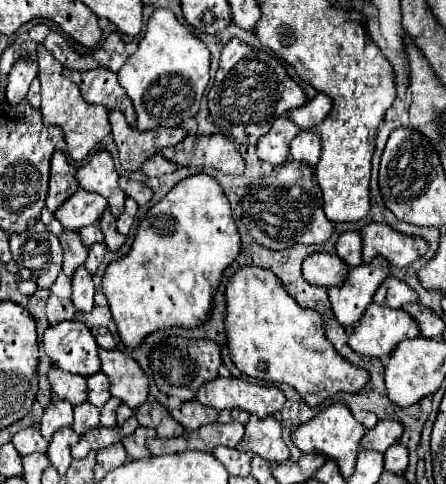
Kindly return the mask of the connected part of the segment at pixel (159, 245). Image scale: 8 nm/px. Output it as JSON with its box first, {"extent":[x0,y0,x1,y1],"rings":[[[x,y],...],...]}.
{"extent":[101,174,239,348],"rings":[[[209,174],[181,180],[161,202],[149,208],[131,252],[105,270],[101,290],[107,296],[121,342],[127,348],[137,348],[155,330],[205,324],[223,272],[233,264],[239,250],[239,232],[219,182]]]}

